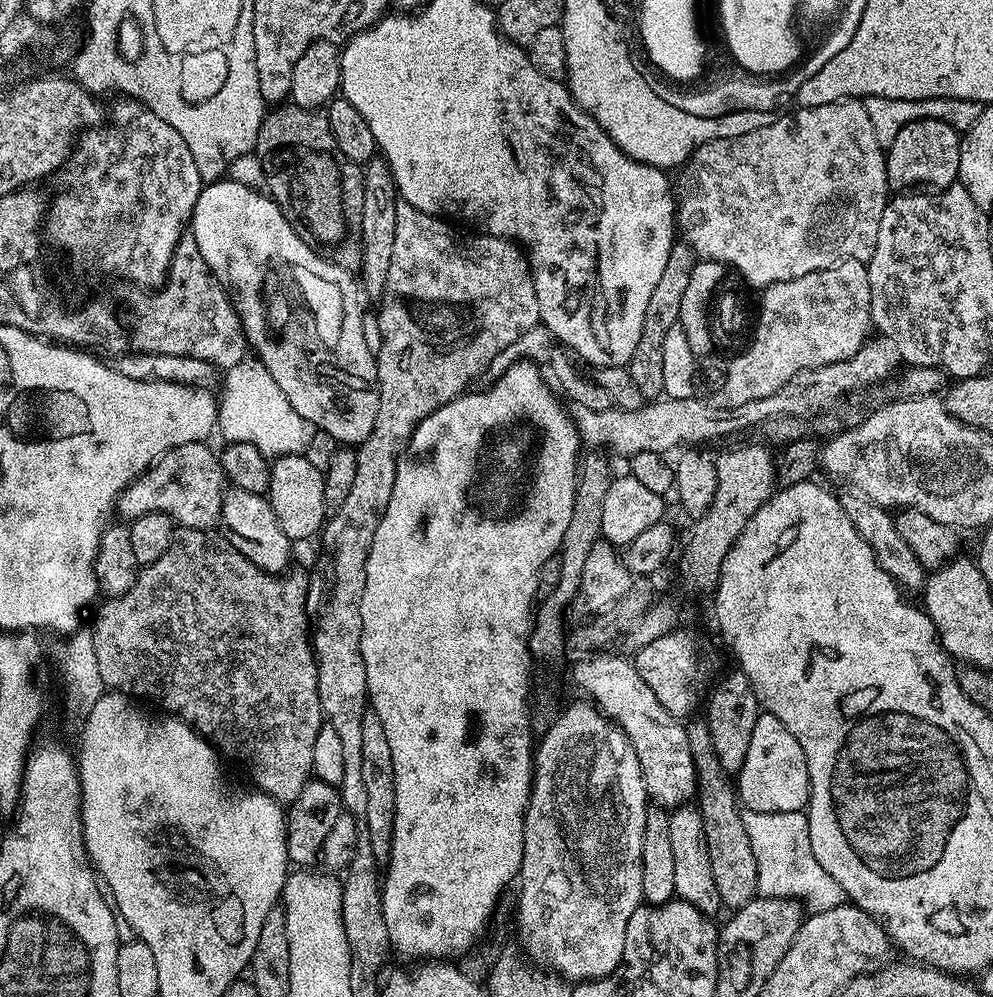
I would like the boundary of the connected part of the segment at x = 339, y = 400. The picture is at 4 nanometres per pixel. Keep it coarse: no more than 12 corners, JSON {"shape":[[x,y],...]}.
{"shape":[[201,187],[190,235],[286,399],[372,432],[353,273],[271,196]]}

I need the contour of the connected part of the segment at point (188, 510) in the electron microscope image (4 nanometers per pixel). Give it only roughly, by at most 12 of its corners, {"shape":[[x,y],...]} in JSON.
{"shape":[[207,443],[171,448],[121,494],[131,522],[161,512],[211,529],[226,481]]}

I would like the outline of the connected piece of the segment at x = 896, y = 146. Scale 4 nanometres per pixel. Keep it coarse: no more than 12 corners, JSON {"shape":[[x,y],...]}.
{"shape":[[938,118],[902,126],[884,157],[889,185],[957,183],[961,133]]}

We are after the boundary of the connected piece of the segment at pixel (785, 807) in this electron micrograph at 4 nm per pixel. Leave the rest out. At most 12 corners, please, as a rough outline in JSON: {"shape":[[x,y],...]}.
{"shape":[[772,712],[738,773],[749,812],[808,807],[806,754]]}

